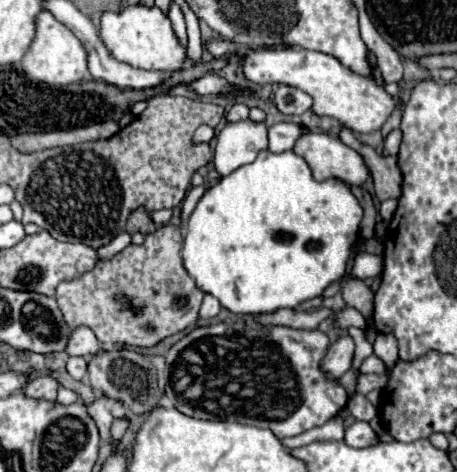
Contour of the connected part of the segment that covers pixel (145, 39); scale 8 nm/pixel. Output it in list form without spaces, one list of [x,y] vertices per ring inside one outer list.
[[[128,6],[120,12],[104,12],[100,16],[100,40],[114,60],[142,70],[180,70],[186,60],[186,48],[176,40],[170,20],[154,6]]]

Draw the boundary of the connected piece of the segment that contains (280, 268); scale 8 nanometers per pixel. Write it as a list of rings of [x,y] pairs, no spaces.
[[[262,150],[252,164],[240,166],[212,186],[190,214],[184,236],[184,268],[202,292],[220,300],[234,314],[260,314],[298,304],[320,296],[346,272],[352,246],[358,240],[362,208],[350,186],[338,178],[316,182],[306,160],[292,150],[274,154]]]

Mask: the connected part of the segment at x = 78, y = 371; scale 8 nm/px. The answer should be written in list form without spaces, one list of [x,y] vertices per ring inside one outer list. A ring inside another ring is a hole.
[[[72,356],[70,360],[68,360],[68,366],[66,366],[66,370],[70,372],[70,376],[74,376],[74,378],[82,378],[82,376],[86,376],[86,358],[82,358],[82,356]]]

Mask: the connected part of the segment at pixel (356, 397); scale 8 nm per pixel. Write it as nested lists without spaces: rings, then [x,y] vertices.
[[[354,392],[346,404],[348,412],[356,418],[356,420],[364,420],[364,422],[370,422],[374,416],[376,416],[376,408],[368,402],[368,398],[364,394],[358,394]]]

